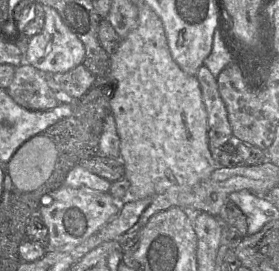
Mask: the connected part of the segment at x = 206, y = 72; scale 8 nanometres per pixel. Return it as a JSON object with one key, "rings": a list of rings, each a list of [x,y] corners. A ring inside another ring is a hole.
{"rings":[[[202,65],[196,77],[207,111],[209,149],[217,166],[221,167],[219,164],[220,148],[230,142],[233,137],[227,109],[218,90],[217,78],[210,70]]]}

